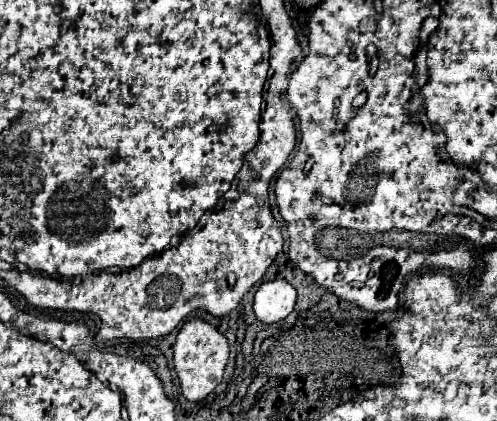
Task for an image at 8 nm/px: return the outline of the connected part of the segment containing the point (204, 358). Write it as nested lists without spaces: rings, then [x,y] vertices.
[[[202,318],[188,320],[180,328],[174,344],[174,368],[180,378],[184,398],[206,398],[206,394],[210,394],[220,384],[224,366],[228,362],[228,354],[228,340],[216,326],[208,324]]]

